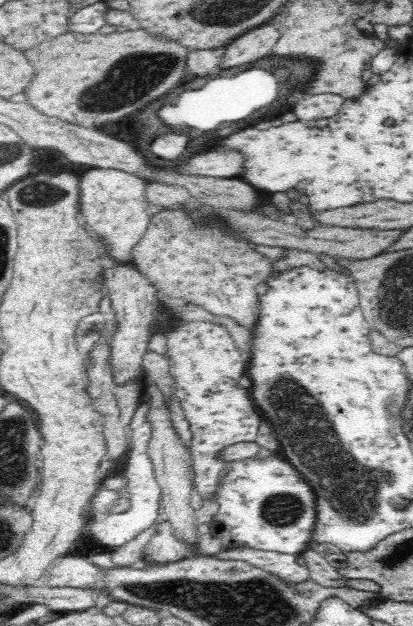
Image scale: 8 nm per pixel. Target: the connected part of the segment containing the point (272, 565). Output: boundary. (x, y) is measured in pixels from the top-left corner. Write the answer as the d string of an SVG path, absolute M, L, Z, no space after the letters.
M242 548L242 550L226 550L217 556L226 560L240 560L252 564L255 568L280 578L286 584L300 584L310 580L306 565L298 564L294 555L283 555L280 552L262 551L255 548Z

